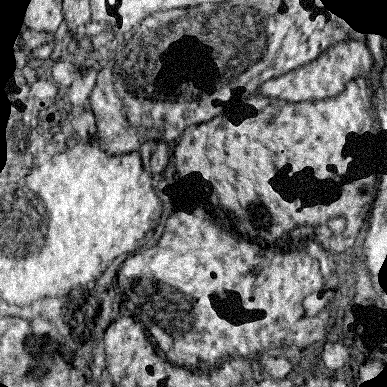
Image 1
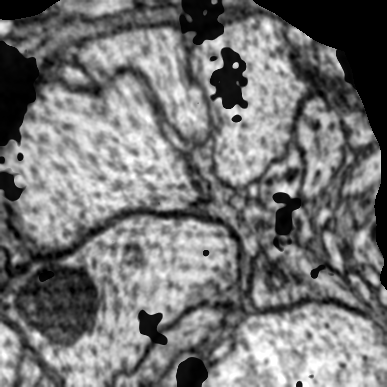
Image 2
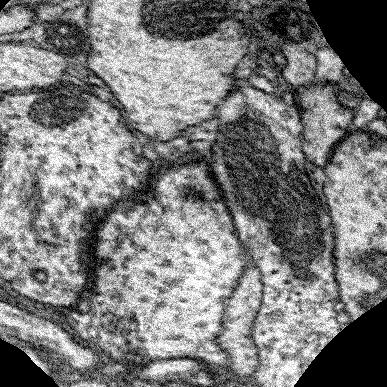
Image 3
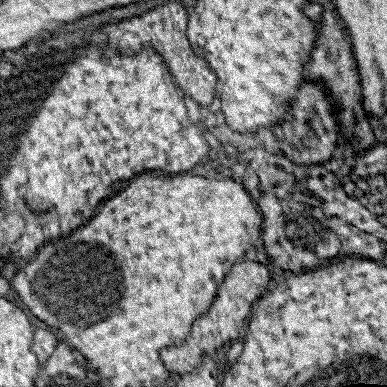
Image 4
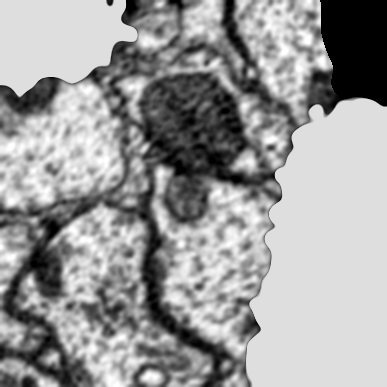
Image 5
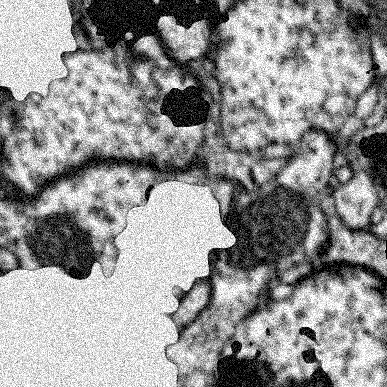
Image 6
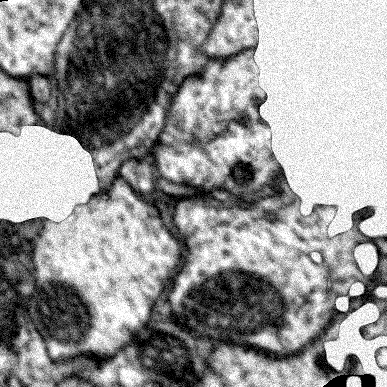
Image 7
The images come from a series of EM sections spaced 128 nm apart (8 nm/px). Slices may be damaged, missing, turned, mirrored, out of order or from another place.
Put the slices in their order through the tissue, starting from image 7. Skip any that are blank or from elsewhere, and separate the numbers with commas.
7, 1, 3, 5, 6, 2, 4

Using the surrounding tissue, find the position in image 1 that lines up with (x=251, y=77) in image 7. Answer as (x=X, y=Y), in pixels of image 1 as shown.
(x=306, y=127)

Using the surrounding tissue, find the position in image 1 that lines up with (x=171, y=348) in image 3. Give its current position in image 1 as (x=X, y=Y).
(x=352, y=125)

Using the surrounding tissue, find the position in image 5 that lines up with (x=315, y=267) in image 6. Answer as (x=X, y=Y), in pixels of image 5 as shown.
(x=226, y=56)

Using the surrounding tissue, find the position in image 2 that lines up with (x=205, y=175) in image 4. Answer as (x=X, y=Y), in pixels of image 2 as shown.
(x=197, y=214)

